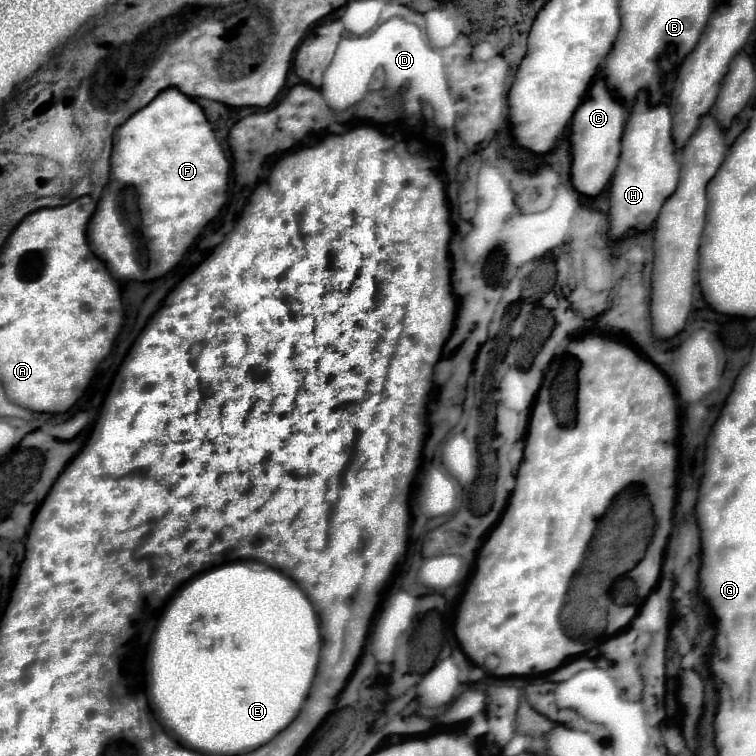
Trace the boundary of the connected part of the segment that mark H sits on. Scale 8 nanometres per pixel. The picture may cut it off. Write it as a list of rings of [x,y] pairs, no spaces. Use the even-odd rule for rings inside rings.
[[[640,92],[626,122],[620,162],[610,182],[608,238],[620,240],[628,234],[628,230],[638,230],[638,232],[650,230],[654,218],[662,208],[662,202],[666,202],[666,198],[674,194],[678,182],[678,154],[670,138],[670,130],[672,130],[672,116],[668,106],[660,104],[656,108],[650,108],[648,94]]]

